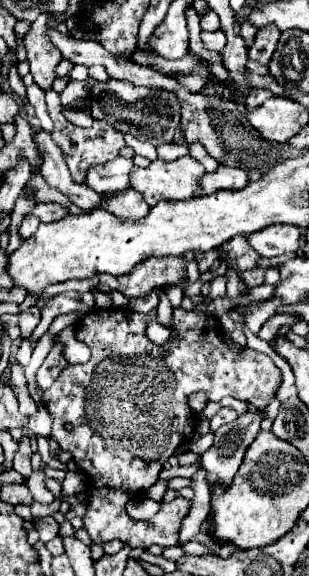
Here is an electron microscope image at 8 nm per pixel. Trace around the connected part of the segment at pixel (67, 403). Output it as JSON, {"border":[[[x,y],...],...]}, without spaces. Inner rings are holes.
{"border":[[[129,307],[87,313],[79,321],[75,337],[85,337],[85,343],[91,347],[91,359],[83,365],[67,365],[57,381],[47,391],[43,391],[43,405],[53,419],[51,437],[61,445],[61,449],[71,451],[77,465],[89,475],[90,488],[83,527],[89,531],[93,543],[97,545],[103,545],[111,539],[119,539],[123,543],[129,543],[131,547],[149,547],[153,543],[161,547],[177,545],[181,519],[189,513],[191,507],[189,501],[163,503],[159,513],[147,521],[132,519],[125,511],[125,505],[129,501],[129,493],[149,489],[157,481],[163,463],[175,453],[179,445],[193,437],[195,419],[189,407],[189,395],[193,395],[195,391],[205,391],[209,401],[221,401],[229,395],[241,401],[247,399],[257,409],[265,409],[283,383],[281,369],[265,353],[257,353],[251,349],[245,349],[243,355],[233,353],[223,340],[219,320],[213,316],[185,311],[183,307],[173,307],[173,317],[167,325],[171,337],[165,345],[155,345],[147,339],[145,331],[149,321],[157,321],[157,309],[153,309],[149,315],[135,313]],[[133,345],[141,347],[137,355],[133,353]],[[63,423],[71,423],[73,429],[65,433]]]}

